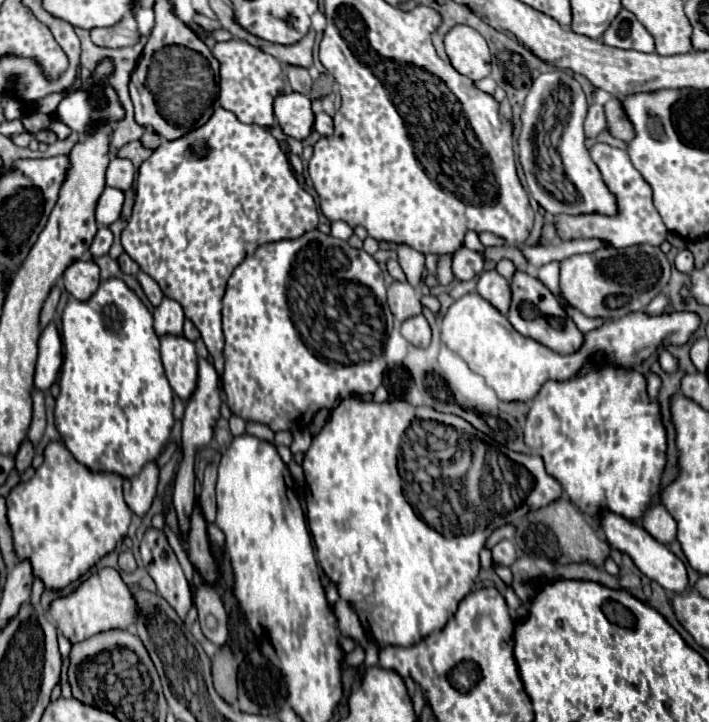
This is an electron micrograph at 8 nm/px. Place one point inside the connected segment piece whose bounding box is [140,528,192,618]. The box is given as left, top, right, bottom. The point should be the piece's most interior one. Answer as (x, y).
(157, 555)

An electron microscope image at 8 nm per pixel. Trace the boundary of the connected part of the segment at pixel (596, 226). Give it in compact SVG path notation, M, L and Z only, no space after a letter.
M594 144L590 148L590 156L594 160L594 164L598 166L598 170L604 176L606 186L610 188L610 192L614 192L618 196L618 216L556 216L556 230L560 238L604 238L608 240L614 248L628 248L634 244L654 244L660 246L666 236L668 230L658 214L658 210L652 204L652 190L650 186L642 180L640 172L632 166L630 156L620 150L620 148L612 148L608 144Z

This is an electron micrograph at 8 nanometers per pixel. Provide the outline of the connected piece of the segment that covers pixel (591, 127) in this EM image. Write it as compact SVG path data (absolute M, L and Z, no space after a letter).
M592 104L588 108L588 116L586 116L586 122L584 122L584 132L586 136L594 138L598 136L604 128L606 128L606 114L604 114L604 106L602 104Z

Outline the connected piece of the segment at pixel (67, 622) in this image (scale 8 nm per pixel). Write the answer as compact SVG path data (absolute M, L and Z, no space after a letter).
M102 568L100 572L84 580L74 594L66 598L58 598L50 606L50 616L54 626L72 644L82 642L106 628L128 628L136 622L136 614L138 614L136 596L128 588L128 584L120 580L120 572L114 568Z

